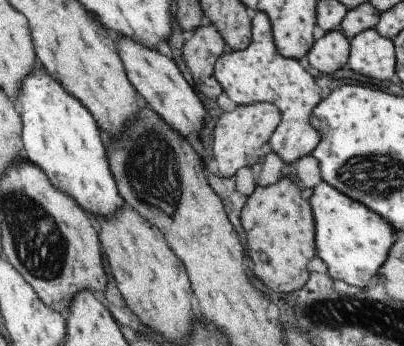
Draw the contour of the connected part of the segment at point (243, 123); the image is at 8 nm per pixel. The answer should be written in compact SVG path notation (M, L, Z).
M270 102L237 105L235 110L224 112L213 130L213 156L220 177L233 177L243 167L260 162L261 148L271 138L281 122L280 110Z

